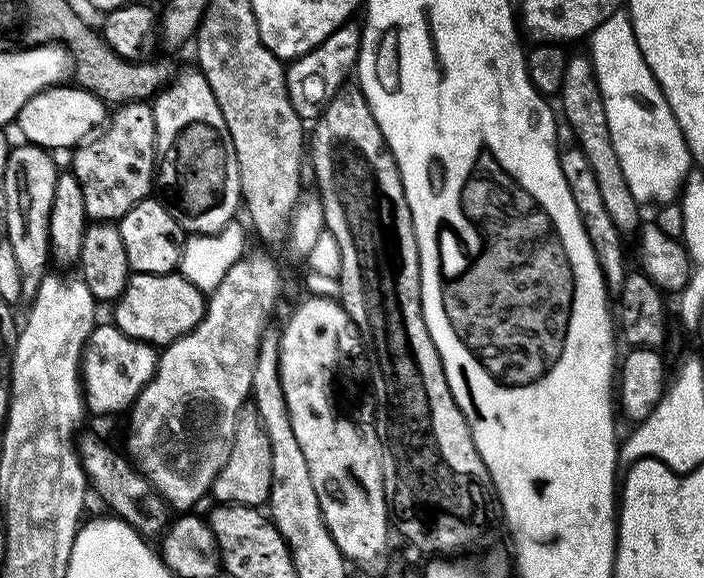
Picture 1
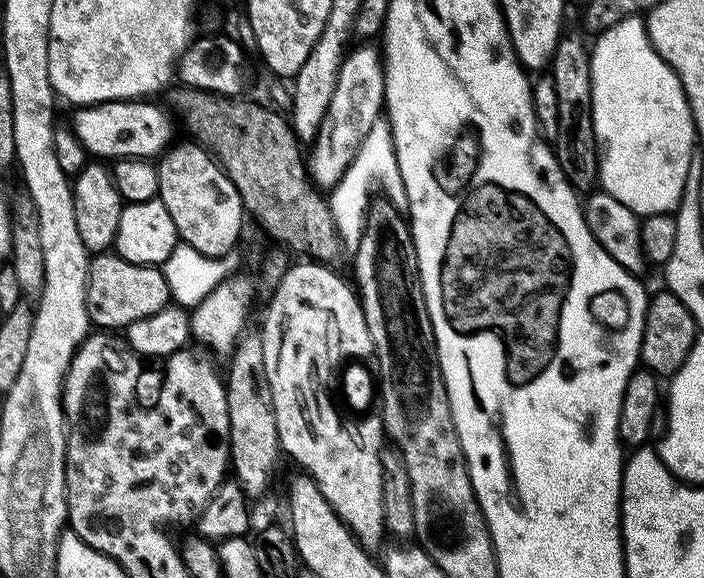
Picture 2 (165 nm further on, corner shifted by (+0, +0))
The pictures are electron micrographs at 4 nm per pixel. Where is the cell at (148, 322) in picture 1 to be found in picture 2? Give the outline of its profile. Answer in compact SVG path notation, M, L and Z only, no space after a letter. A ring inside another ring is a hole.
M96 254L88 265L88 285L86 286L86 310L88 319L100 330L124 330L129 324L138 322L138 318L150 318L158 310L169 307L170 297L166 278L159 267L151 264L126 262L119 254Z

